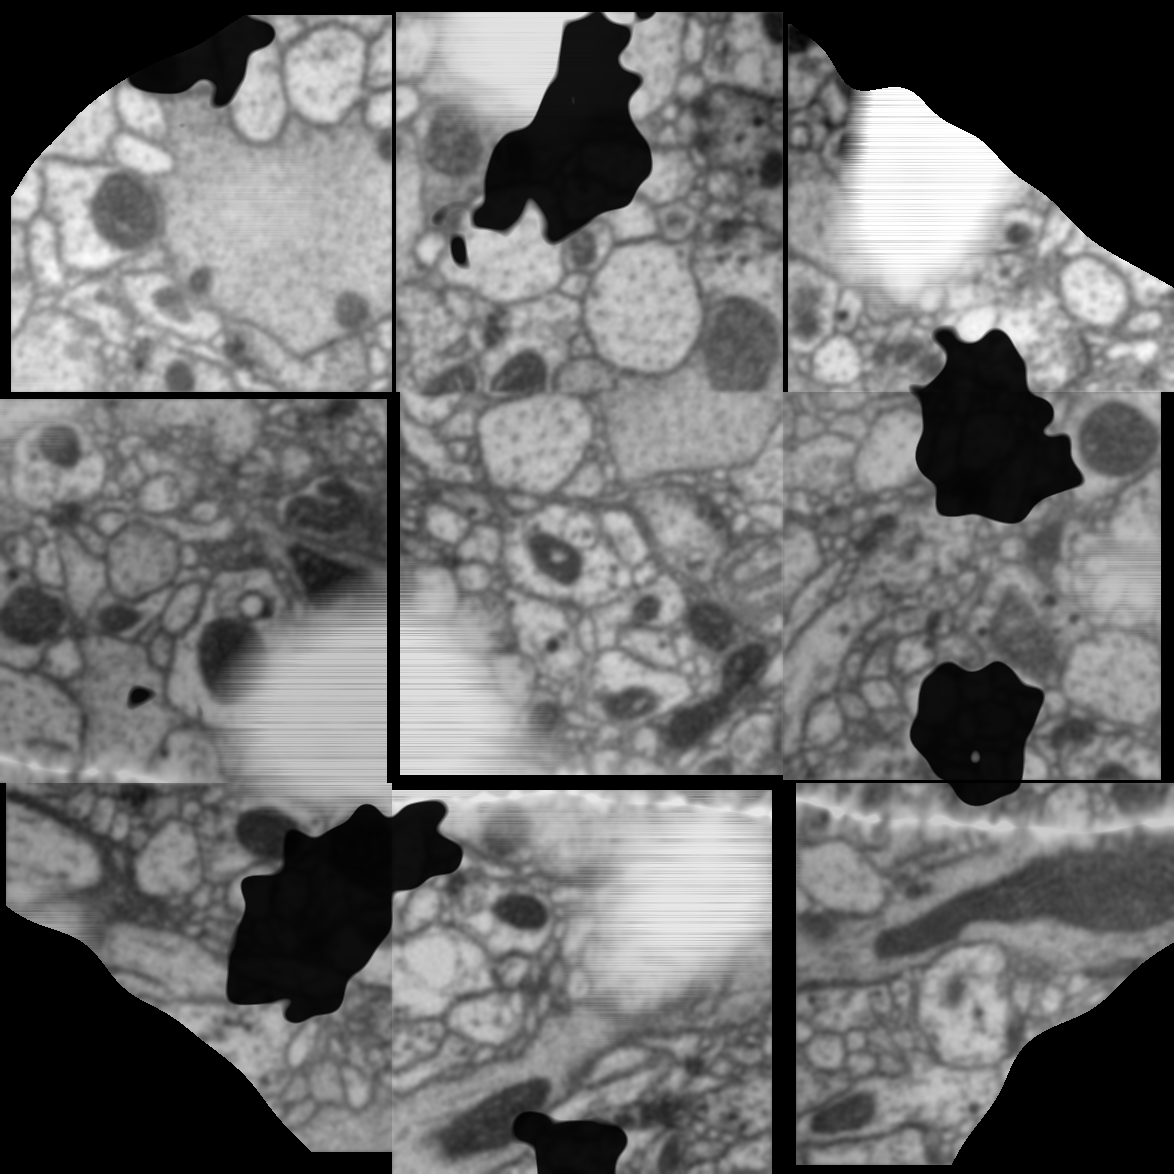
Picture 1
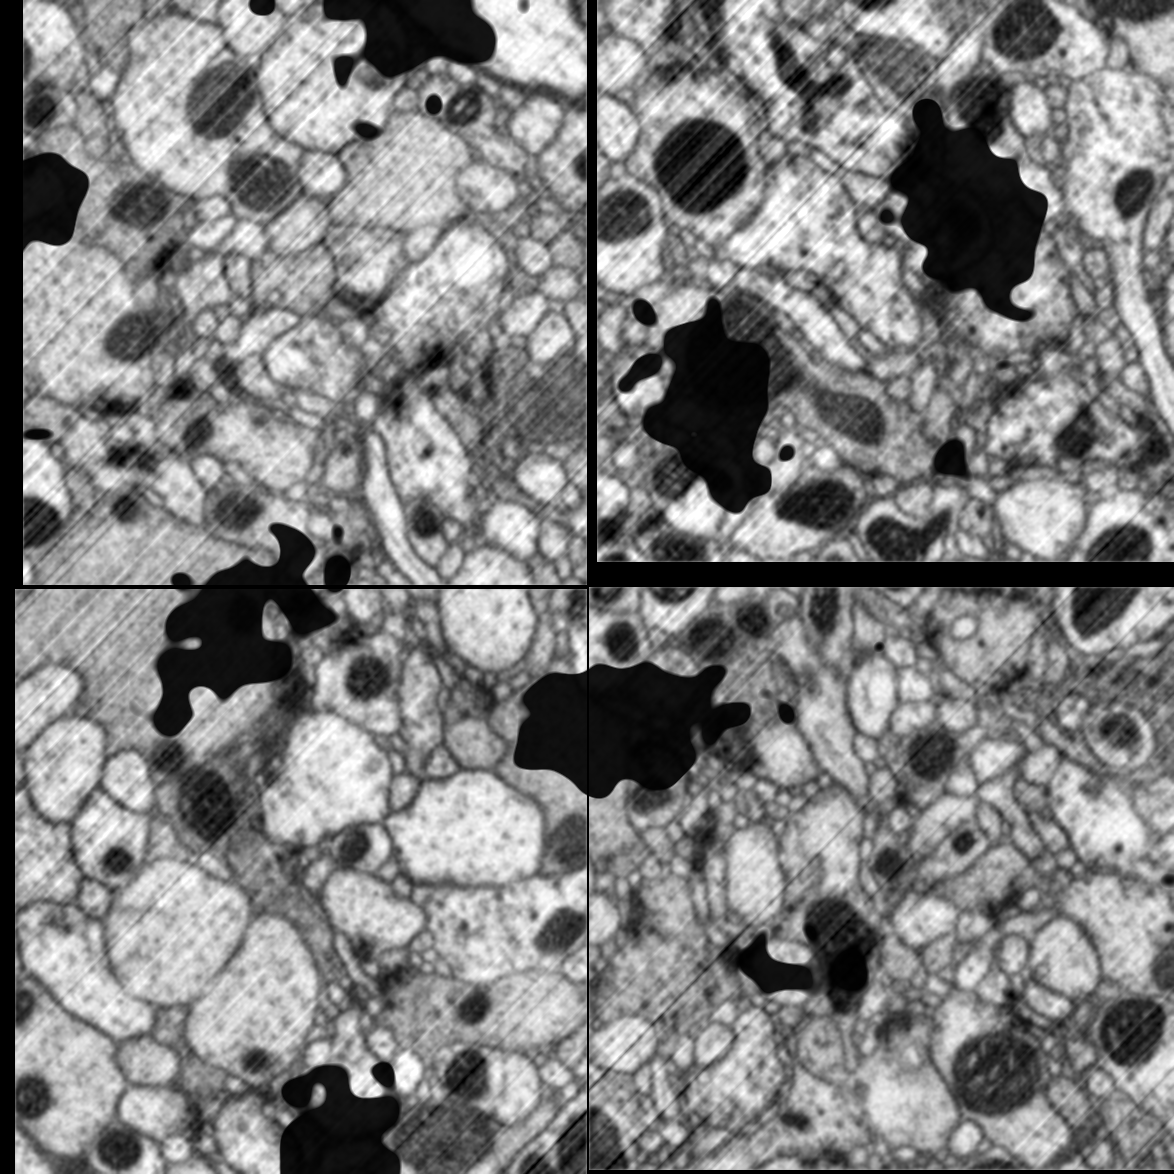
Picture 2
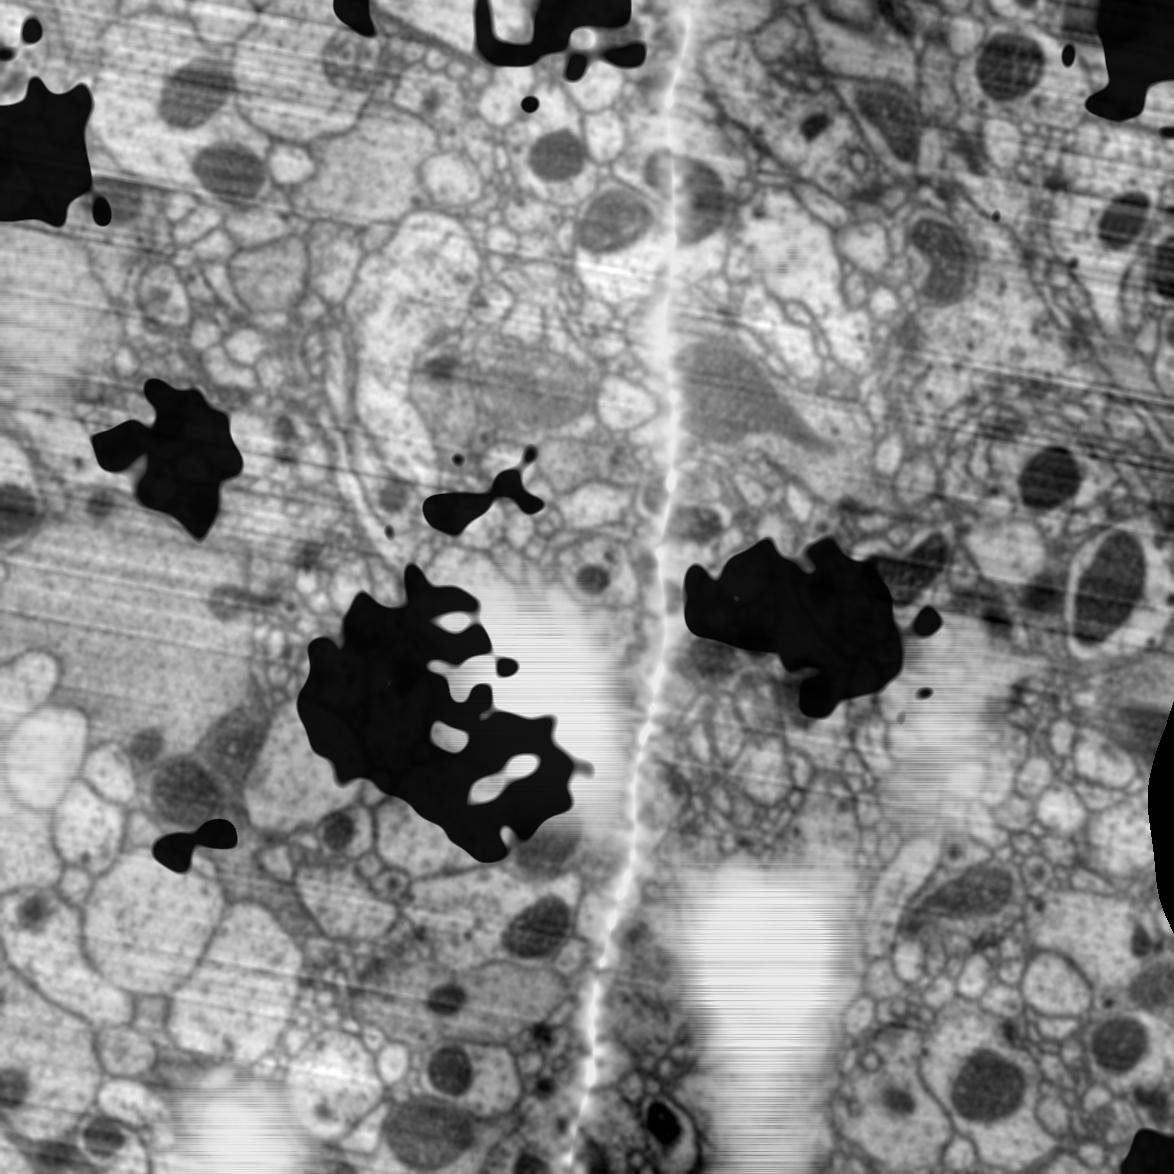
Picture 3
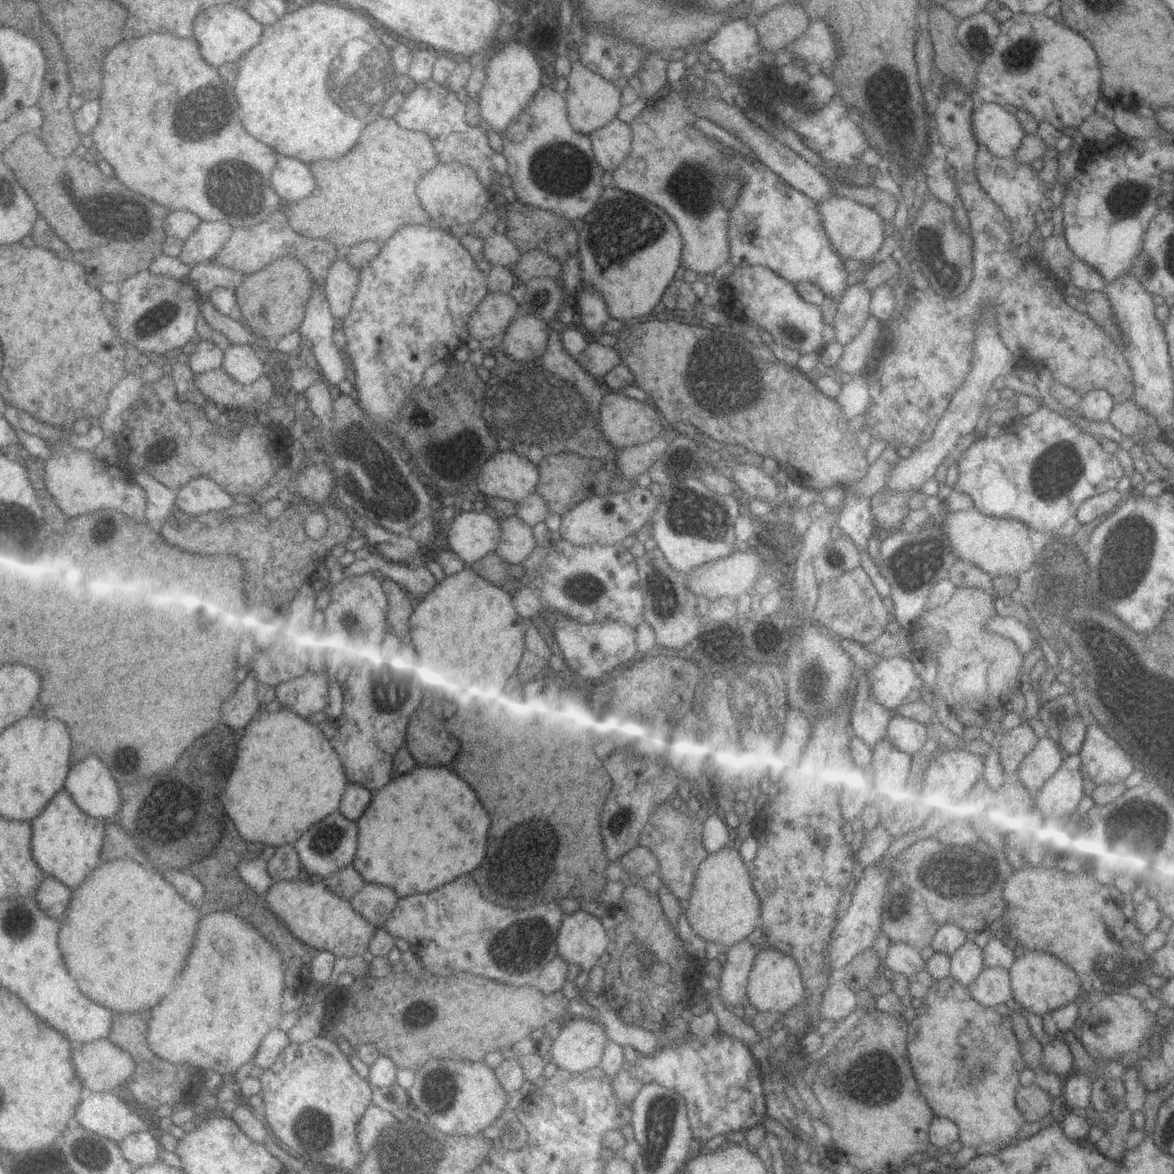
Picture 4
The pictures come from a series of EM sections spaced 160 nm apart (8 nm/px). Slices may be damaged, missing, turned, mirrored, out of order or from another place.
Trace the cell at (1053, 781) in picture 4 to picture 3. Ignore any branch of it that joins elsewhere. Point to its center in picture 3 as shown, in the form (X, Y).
(1056, 809)

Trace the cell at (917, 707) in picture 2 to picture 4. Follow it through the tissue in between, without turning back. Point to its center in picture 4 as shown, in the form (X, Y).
(910, 736)

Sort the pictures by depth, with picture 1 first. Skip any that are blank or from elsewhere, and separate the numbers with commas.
1, 4, 3, 2

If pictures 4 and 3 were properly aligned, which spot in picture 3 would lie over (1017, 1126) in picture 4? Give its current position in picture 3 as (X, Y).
(1027, 1142)

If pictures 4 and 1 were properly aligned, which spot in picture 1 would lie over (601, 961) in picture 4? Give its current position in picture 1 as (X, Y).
(868, 363)

